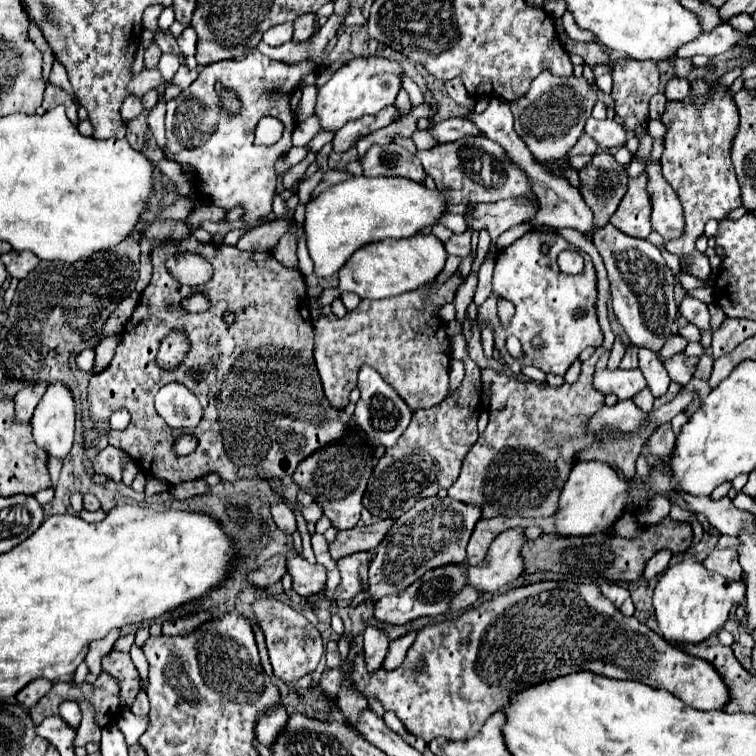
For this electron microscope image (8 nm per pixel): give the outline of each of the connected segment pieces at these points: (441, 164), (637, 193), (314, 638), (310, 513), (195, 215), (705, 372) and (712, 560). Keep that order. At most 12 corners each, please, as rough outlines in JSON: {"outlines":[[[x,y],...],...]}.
{"outlines":[[[485,136],[417,150],[451,204],[533,196]],[[647,178],[629,190],[609,220],[627,236],[647,238],[651,202]],[[273,596],[251,604],[273,674],[311,674],[325,652],[321,632]],[[295,502],[301,510],[305,520],[319,522],[323,518],[323,510],[319,504],[303,508]],[[209,202],[195,206],[187,225],[196,230],[203,220],[223,220],[225,210]],[[703,354],[697,358],[693,378],[707,380],[713,358]],[[715,548],[703,566],[731,580],[743,578],[735,550]]]}

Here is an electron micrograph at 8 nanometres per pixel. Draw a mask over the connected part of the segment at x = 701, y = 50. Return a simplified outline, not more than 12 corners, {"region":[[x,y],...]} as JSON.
{"region":[[731,24],[703,32],[699,40],[679,48],[679,58],[719,56],[737,48],[751,34]]}

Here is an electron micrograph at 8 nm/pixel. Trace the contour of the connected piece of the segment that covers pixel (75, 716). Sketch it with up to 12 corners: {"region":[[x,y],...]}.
{"region":[[73,700],[59,704],[59,716],[69,726],[81,722],[81,708]]}

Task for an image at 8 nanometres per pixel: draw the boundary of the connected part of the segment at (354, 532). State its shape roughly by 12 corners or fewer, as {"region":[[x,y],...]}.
{"region":[[395,520],[341,530],[329,544],[333,560],[375,550]]}

